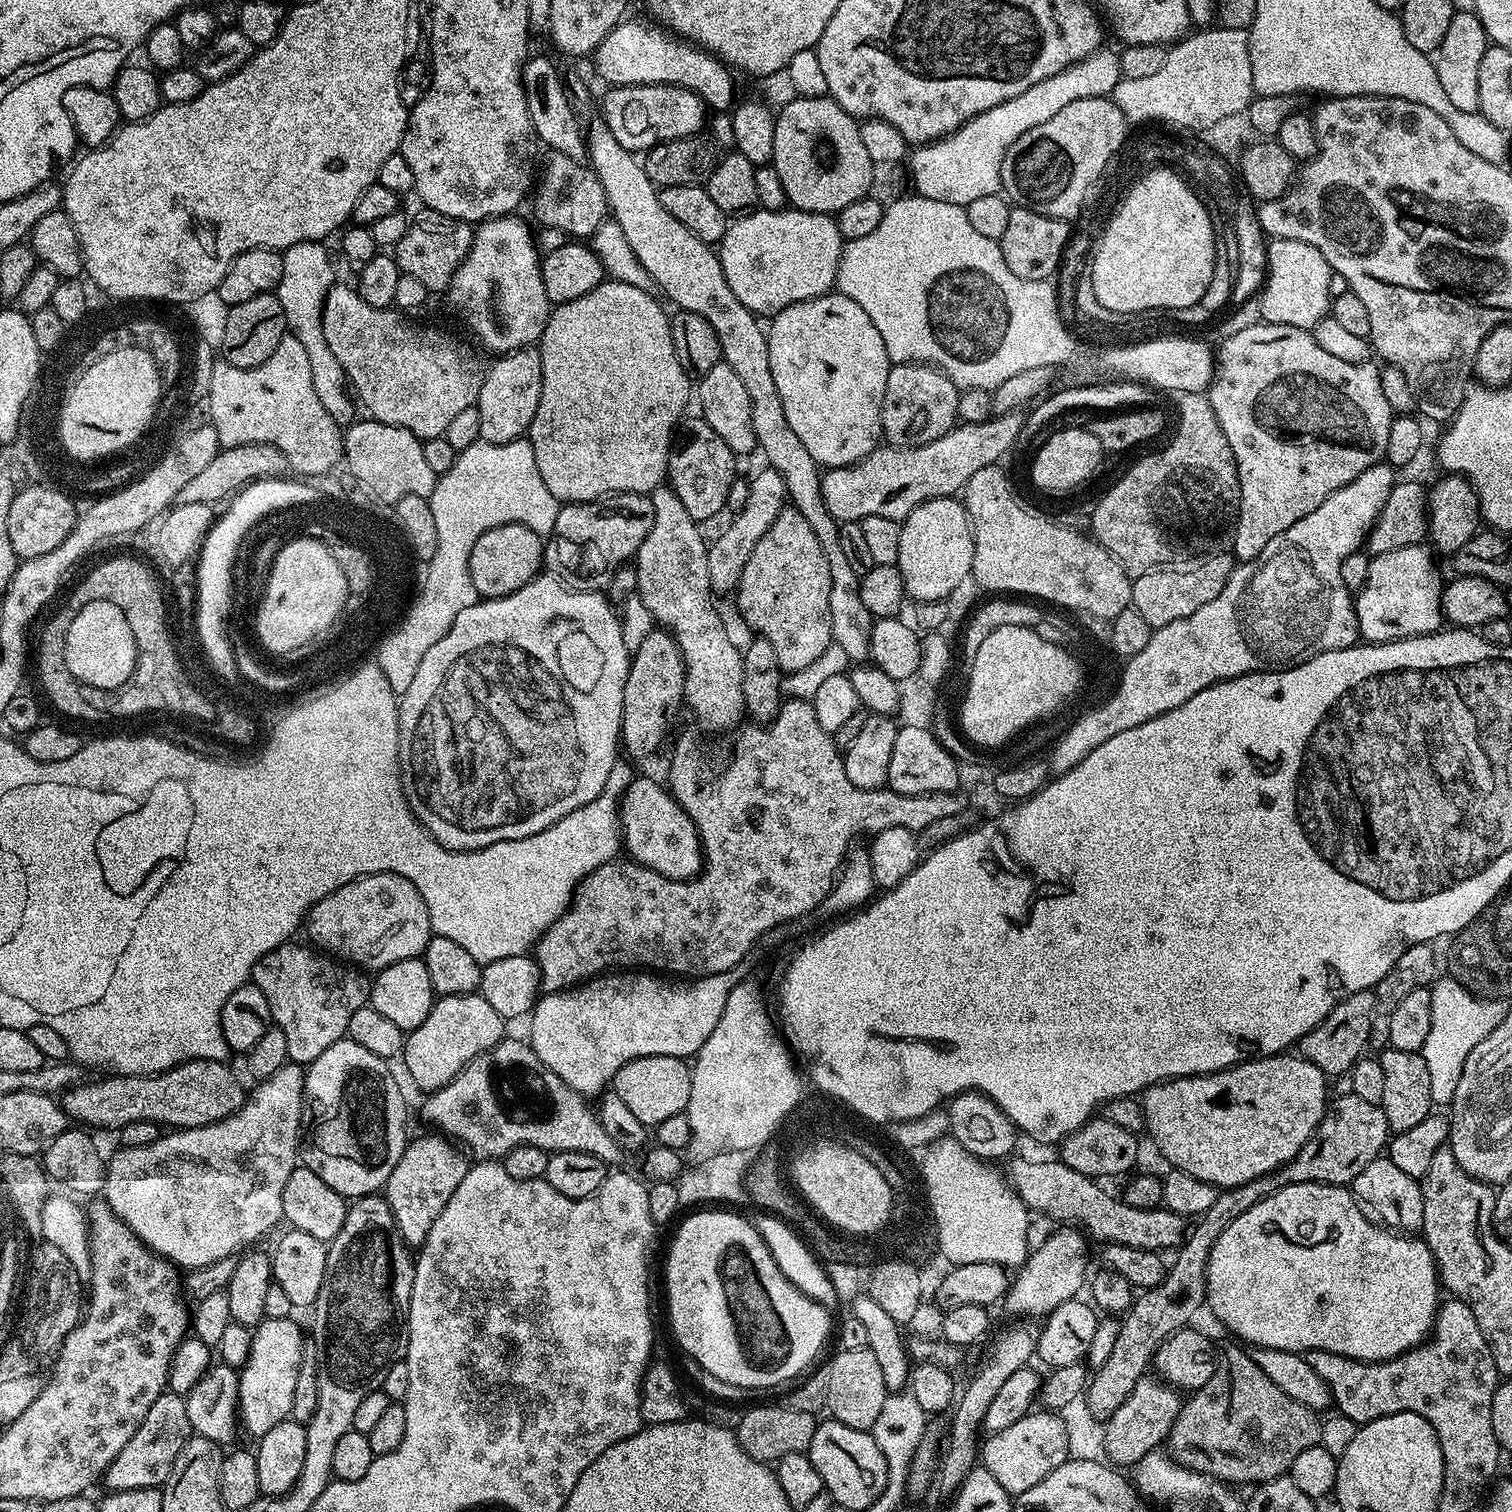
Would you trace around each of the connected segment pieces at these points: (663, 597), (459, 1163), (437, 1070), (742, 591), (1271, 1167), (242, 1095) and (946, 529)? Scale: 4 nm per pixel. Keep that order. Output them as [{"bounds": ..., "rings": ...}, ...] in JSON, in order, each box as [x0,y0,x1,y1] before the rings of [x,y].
[{"bounds":[634,486,746,733],"rings":[[[670,486],[656,488],[650,495],[654,506],[654,526],[650,526],[650,534],[646,534],[634,557],[635,595],[640,596],[645,603],[655,623],[661,629],[671,632],[676,645],[680,647],[680,658],[684,661],[686,704],[687,707],[692,707],[697,722],[708,732],[731,733],[741,723],[739,720],[745,719],[746,716],[742,698],[742,652],[738,644],[736,648],[731,634],[724,629],[723,618],[716,613],[716,608],[712,605],[714,595],[710,576],[707,574],[709,545],[706,540],[704,542],[704,536],[700,533],[701,525],[694,518],[690,518],[686,506],[682,506],[681,499],[678,498],[678,494],[674,494]]]},{"bounds":[382,1134,470,1246],"rings":[[[440,1134],[431,1135],[420,1136],[405,1147],[402,1158],[398,1158],[398,1166],[394,1166],[382,1189],[382,1195],[396,1219],[400,1236],[409,1246],[424,1243],[426,1234],[430,1234],[430,1226],[434,1226],[438,1214],[446,1210],[450,1194],[458,1190],[458,1182],[466,1178],[470,1167],[469,1157],[451,1139]]]},{"bounds":[402,994,506,1093],"rings":[[[479,994],[441,996],[433,1003],[430,1014],[426,1014],[426,1022],[422,1022],[422,1026],[411,1029],[407,1033],[402,1053],[404,1068],[408,1071],[409,1078],[421,1088],[421,1093],[436,1092],[450,1081],[457,1079],[471,1060],[478,1058],[486,1050],[490,1050],[505,1039],[504,1028],[506,1028],[506,1021],[500,1017],[498,1010],[491,1008],[490,1002],[486,1002],[484,996]]]},{"bounds":[734,507,833,673],"rings":[[[783,507],[770,528],[762,534],[741,572],[734,598],[741,618],[753,628],[753,633],[766,637],[770,646],[774,646],[781,673],[797,672],[810,666],[810,662],[814,662],[814,658],[818,658],[818,654],[822,654],[826,646],[833,644],[830,622],[830,566],[826,562],[826,554],[822,554],[818,534],[814,534],[810,522],[802,518],[798,509]]]},{"bounds":[1142,1054,1330,1190],"rings":[[[1299,1054],[1263,1056],[1257,1060],[1247,1060],[1244,1064],[1236,1064],[1232,1068],[1223,1068],[1220,1072],[1163,1080],[1161,1084],[1150,1086],[1142,1094],[1144,1126],[1147,1135],[1152,1135],[1152,1140],[1156,1143],[1157,1150],[1169,1160],[1170,1163],[1168,1164],[1173,1169],[1185,1171],[1186,1174],[1193,1175],[1195,1179],[1200,1179],[1202,1182],[1210,1183],[1219,1190],[1237,1188],[1246,1182],[1252,1182],[1262,1176],[1271,1175],[1277,1168],[1289,1164],[1298,1154],[1298,1150],[1302,1150],[1302,1146],[1306,1146],[1310,1134],[1314,1134],[1314,1130],[1322,1122],[1324,1113],[1330,1107],[1328,1084],[1330,1084],[1329,1077],[1325,1076],[1322,1070],[1318,1070],[1318,1066],[1314,1066],[1314,1062],[1310,1062],[1304,1056]]]},{"bounds":[62,1060,246,1130],"rings":[[[187,1060],[184,1064],[173,1064],[170,1070],[151,1074],[108,1074],[105,1080],[92,1080],[74,1085],[63,1093],[62,1107],[69,1121],[80,1126],[92,1128],[114,1128],[121,1130],[128,1123],[150,1122],[165,1126],[172,1130],[181,1128],[197,1128],[224,1120],[234,1114],[246,1099],[246,1088],[240,1085],[240,1080],[228,1069],[223,1060]]]},{"bounds":[896,496,974,601],"rings":[[[943,496],[930,502],[922,502],[922,506],[914,509],[900,525],[902,542],[898,542],[898,558],[896,564],[904,579],[904,590],[913,601],[942,600],[947,601],[948,595],[965,579],[969,579],[974,558],[974,538],[972,524],[968,521],[968,512],[959,499]]]}]

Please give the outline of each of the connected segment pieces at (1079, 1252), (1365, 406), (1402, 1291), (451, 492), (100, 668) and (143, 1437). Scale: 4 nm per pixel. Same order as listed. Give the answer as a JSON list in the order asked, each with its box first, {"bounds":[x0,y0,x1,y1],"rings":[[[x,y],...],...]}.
[{"bounds":[1002,1226,1090,1318],"rings":[[[1060,1226],[1040,1245],[1029,1251],[1027,1260],[1020,1266],[1015,1278],[1004,1295],[1002,1308],[1012,1318],[1037,1318],[1052,1312],[1062,1302],[1075,1300],[1085,1291],[1086,1281],[1090,1276],[1088,1270],[1088,1244],[1085,1233],[1076,1226]]]},{"bounds":[1206,322,1394,562],"rings":[[[1261,322],[1223,341],[1218,348],[1218,363],[1214,368],[1212,382],[1206,389],[1206,395],[1218,418],[1218,426],[1222,426],[1222,434],[1226,434],[1226,442],[1230,442],[1230,450],[1236,459],[1240,483],[1240,515],[1236,518],[1236,532],[1232,535],[1230,552],[1240,562],[1252,560],[1258,554],[1262,554],[1262,550],[1266,550],[1266,542],[1278,538],[1282,530],[1290,530],[1290,526],[1294,526],[1298,518],[1306,518],[1306,514],[1318,510],[1318,506],[1322,506],[1322,502],[1326,502],[1326,498],[1330,498],[1334,490],[1346,486],[1346,482],[1354,482],[1354,478],[1358,478],[1362,470],[1381,463],[1387,454],[1394,413],[1390,402],[1386,402],[1386,394],[1382,394],[1380,368],[1372,365],[1372,362],[1355,364],[1333,358],[1327,350],[1322,350],[1322,346],[1318,346],[1318,342],[1314,342],[1311,331],[1306,328]]]},{"bounds":[1204,1182,1442,1364],"rings":[[[1314,1182],[1285,1184],[1277,1192],[1270,1193],[1262,1202],[1250,1206],[1246,1214],[1238,1214],[1238,1218],[1234,1218],[1234,1222],[1230,1222],[1226,1230],[1222,1230],[1218,1242],[1214,1242],[1204,1275],[1207,1311],[1212,1311],[1237,1336],[1233,1336],[1237,1341],[1252,1348],[1273,1348],[1301,1354],[1314,1350],[1326,1350],[1330,1354],[1342,1354],[1346,1358],[1361,1360],[1367,1364],[1393,1360],[1396,1356],[1409,1352],[1429,1339],[1432,1324],[1436,1320],[1437,1311],[1442,1303],[1440,1273],[1436,1271],[1436,1260],[1432,1257],[1432,1251],[1428,1249],[1428,1243],[1424,1239],[1412,1234],[1401,1234],[1379,1223],[1376,1225],[1371,1222],[1376,1223],[1370,1219],[1369,1213],[1361,1207],[1347,1187]]]},{"bounds":[374,438,562,693],"rings":[[[526,438],[511,440],[505,444],[491,444],[479,439],[456,457],[454,466],[439,477],[432,491],[430,502],[434,510],[433,520],[438,530],[438,550],[434,550],[432,573],[422,577],[426,590],[420,591],[410,607],[403,613],[404,625],[397,632],[381,635],[380,645],[376,648],[374,662],[386,674],[386,682],[390,682],[392,691],[404,693],[414,682],[414,674],[418,674],[418,665],[426,658],[426,650],[438,642],[454,626],[454,618],[462,614],[470,606],[478,603],[476,584],[470,582],[470,550],[474,550],[474,542],[486,534],[486,530],[494,530],[498,526],[521,524],[541,538],[552,535],[554,522],[558,522],[558,514],[562,507],[561,501],[546,490],[546,482],[542,482],[542,474],[538,474],[538,462],[534,462],[534,446]]]},{"bounds":[66,600,136,688],"rings":[[[91,600],[74,614],[66,634],[66,666],[72,677],[81,684],[99,688],[117,688],[130,678],[136,665],[136,648],[126,614],[109,600]]]},{"bounds":[102,1390,193,1492],"rings":[[[165,1390],[150,1406],[146,1418],[142,1418],[142,1426],[134,1430],[134,1438],[122,1446],[118,1458],[110,1462],[103,1474],[102,1484],[108,1492],[122,1490],[142,1490],[143,1488],[160,1488],[170,1474],[170,1466],[174,1466],[174,1458],[178,1458],[178,1450],[186,1446],[189,1436],[193,1435],[190,1418],[186,1418],[186,1402],[184,1397]]]}]

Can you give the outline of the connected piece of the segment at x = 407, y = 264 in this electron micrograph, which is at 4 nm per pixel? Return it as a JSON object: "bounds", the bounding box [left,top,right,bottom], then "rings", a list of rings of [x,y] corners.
{"bounds":[396,210,473,294],"rings":[[[420,210],[417,216],[413,215],[409,219],[406,234],[402,234],[402,242],[396,244],[396,264],[401,272],[419,278],[429,294],[436,294],[451,285],[458,266],[462,266],[472,248],[473,231],[473,225],[469,221]]]}

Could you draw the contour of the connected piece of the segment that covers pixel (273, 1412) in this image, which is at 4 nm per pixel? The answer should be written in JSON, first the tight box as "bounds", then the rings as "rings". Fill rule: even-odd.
{"bounds":[237,1318,306,1438],"rings":[[[292,1318],[263,1319],[255,1325],[248,1361],[239,1369],[237,1394],[238,1420],[253,1438],[266,1434],[266,1430],[278,1426],[278,1422],[290,1417],[290,1401],[294,1398],[294,1385],[298,1382],[298,1370],[306,1351],[306,1336]]]}

